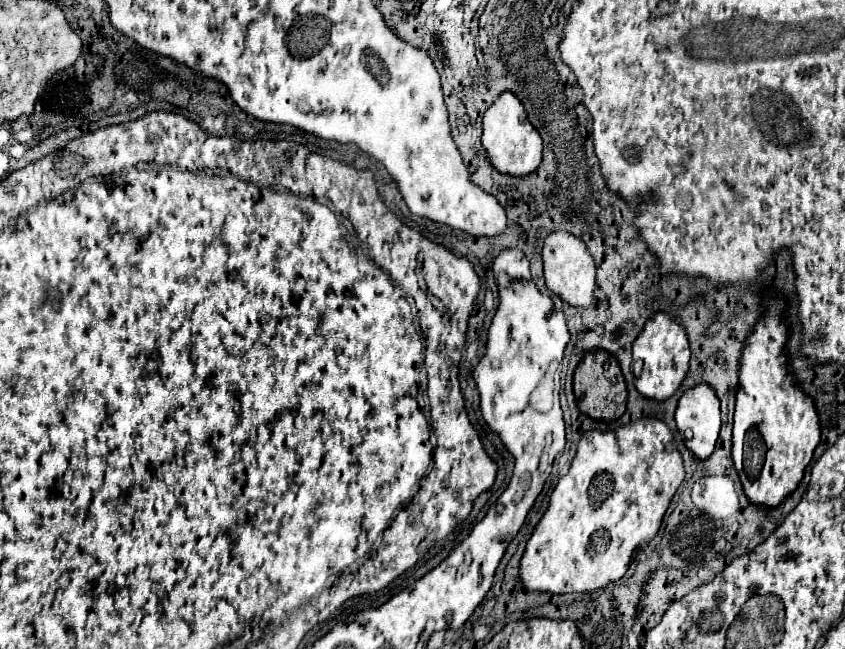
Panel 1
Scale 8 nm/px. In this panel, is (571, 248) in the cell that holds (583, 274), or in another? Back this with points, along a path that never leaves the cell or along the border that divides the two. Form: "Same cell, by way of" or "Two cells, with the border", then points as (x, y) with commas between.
Same cell, by way of (585, 261)

